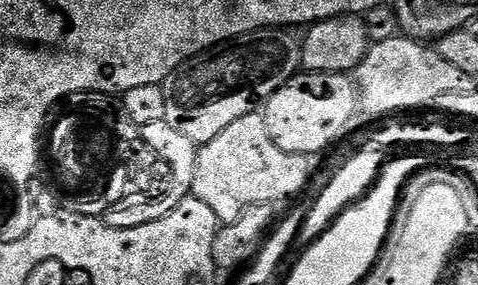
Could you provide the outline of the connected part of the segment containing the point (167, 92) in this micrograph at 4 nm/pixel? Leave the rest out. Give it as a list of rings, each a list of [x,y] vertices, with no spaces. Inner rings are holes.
[[[282,27],[255,29],[253,33],[233,37],[221,47],[207,49],[197,57],[189,57],[180,67],[173,69],[161,84],[164,99],[168,103],[165,121],[172,123],[176,131],[182,132],[188,139],[192,139],[192,143],[201,147],[216,139],[224,127],[232,127],[236,119],[244,119],[244,115],[255,112],[302,69],[302,43],[290,33],[293,32]]]

